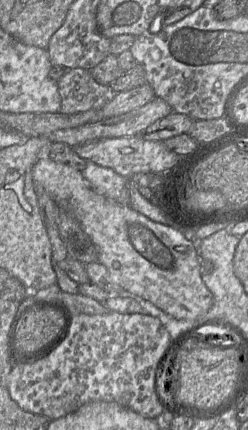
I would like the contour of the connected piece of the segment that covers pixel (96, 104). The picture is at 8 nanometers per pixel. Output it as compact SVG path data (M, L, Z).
M82 68L68 70L56 84L61 98L60 112L64 114L99 109L116 95L109 85L99 84L90 71Z

